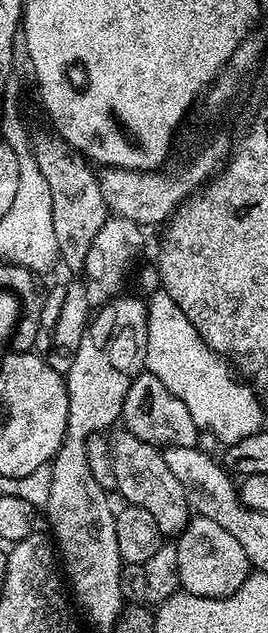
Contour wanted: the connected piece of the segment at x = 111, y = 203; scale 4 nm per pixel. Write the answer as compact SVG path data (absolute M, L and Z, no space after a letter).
M209 140L206 147L208 149L198 150L193 155L192 161L186 162L181 169L160 167L155 171L145 171L143 169L105 168L99 174L99 183L107 208L115 216L125 217L141 227L160 224L163 226L172 214L181 208L182 202L191 198L217 172L216 160L224 152L225 154L229 152L230 145L227 140Z

